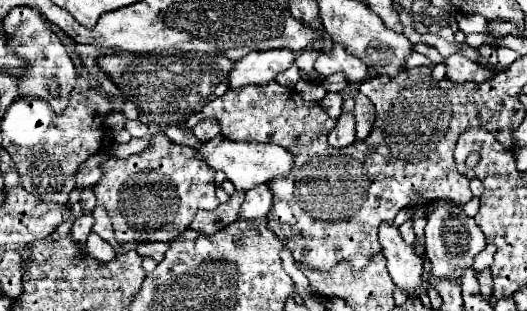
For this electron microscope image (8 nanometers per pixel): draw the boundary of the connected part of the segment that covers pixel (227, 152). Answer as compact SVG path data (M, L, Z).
M222 135L214 137L212 141L202 143L200 149L196 149L196 157L200 157L202 161L206 161L212 169L216 171L224 171L228 181L234 183L236 191L248 191L260 183L266 183L270 177L274 175L286 175L290 173L290 165L292 165L292 157L288 149L282 149L280 145L272 145L272 143L248 143L248 141L230 141Z

